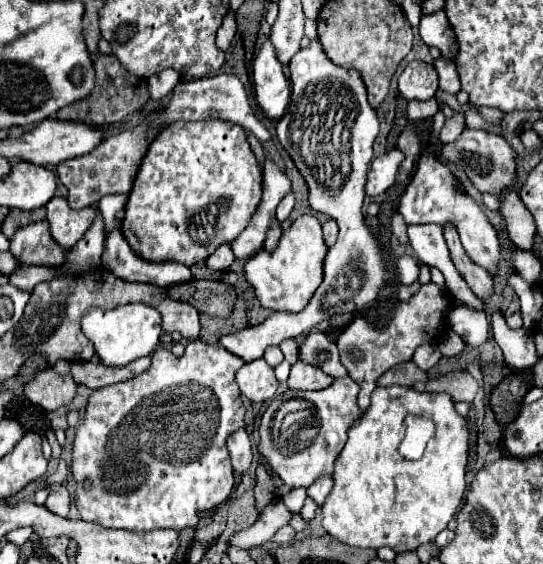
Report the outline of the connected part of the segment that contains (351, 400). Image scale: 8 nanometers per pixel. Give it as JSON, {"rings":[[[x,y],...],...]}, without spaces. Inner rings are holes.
{"rings":[[[338,378],[338,380],[334,380],[332,382],[332,386],[328,386],[328,388],[324,388],[324,390],[318,390],[318,392],[304,392],[304,390],[286,390],[284,394],[280,394],[280,396],[276,396],[272,402],[270,402],[270,406],[266,408],[266,412],[264,412],[264,416],[262,416],[262,424],[260,424],[260,444],[258,444],[258,452],[270,462],[270,466],[274,468],[274,472],[290,486],[290,488],[308,488],[312,482],[316,482],[318,478],[322,478],[322,476],[332,476],[332,466],[334,466],[334,460],[338,458],[338,454],[340,454],[340,450],[344,448],[344,444],[346,444],[346,432],[348,432],[348,428],[358,420],[358,418],[362,418],[362,410],[358,408],[358,386],[356,386],[356,382],[352,380],[352,378]],[[290,398],[302,398],[306,404],[300,404],[300,406],[306,406],[306,408],[300,408],[300,410],[290,410],[290,412],[286,412],[286,410],[282,410],[282,404],[286,402],[286,400],[290,400]]]}

